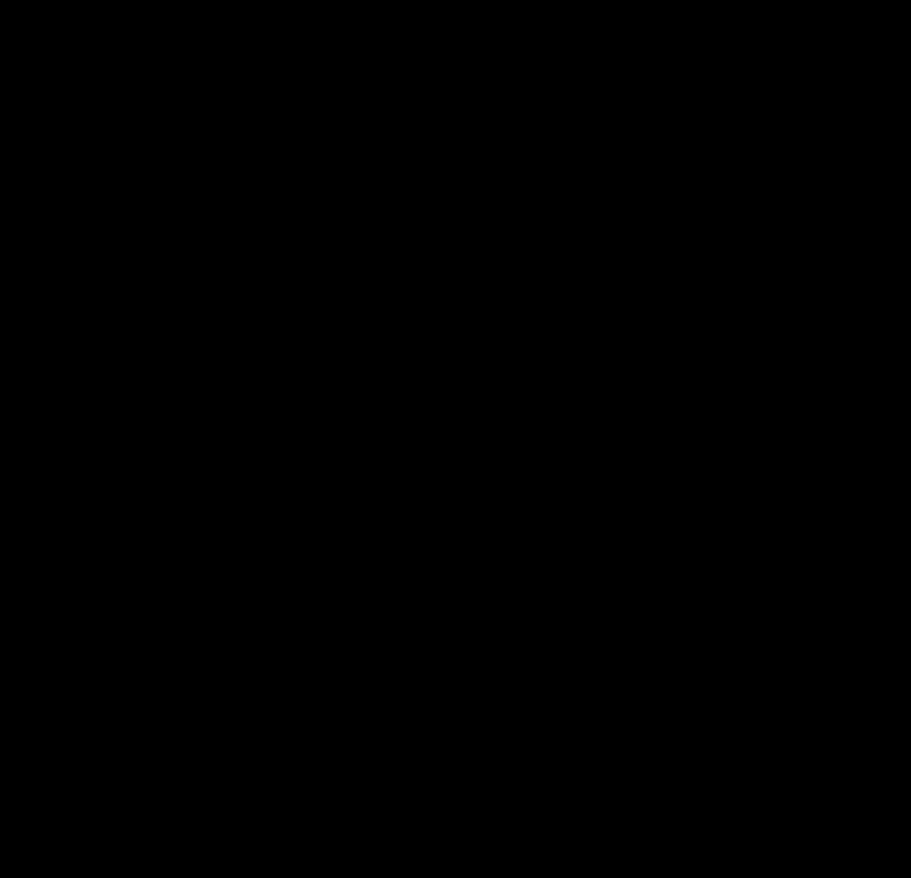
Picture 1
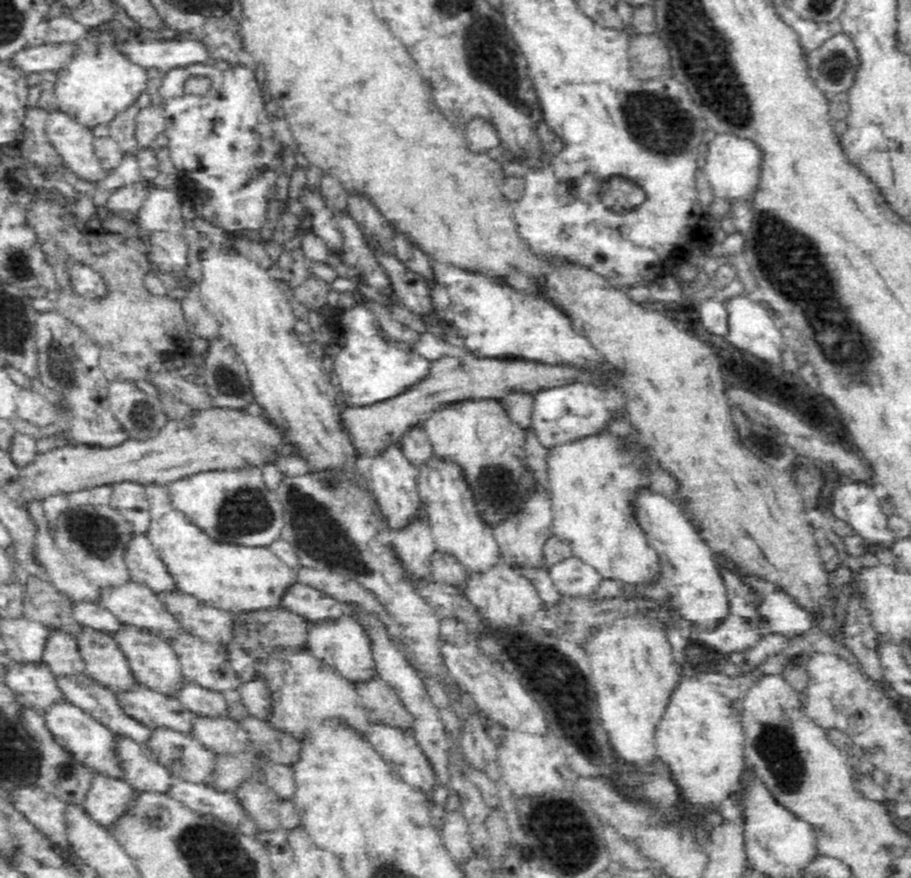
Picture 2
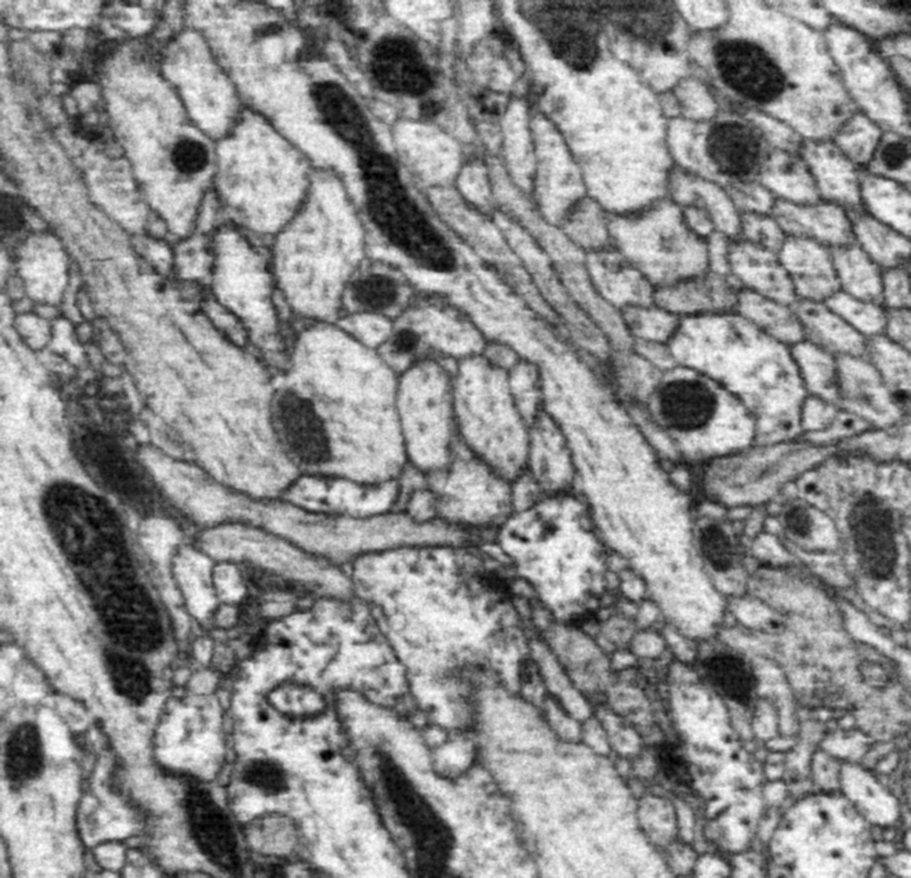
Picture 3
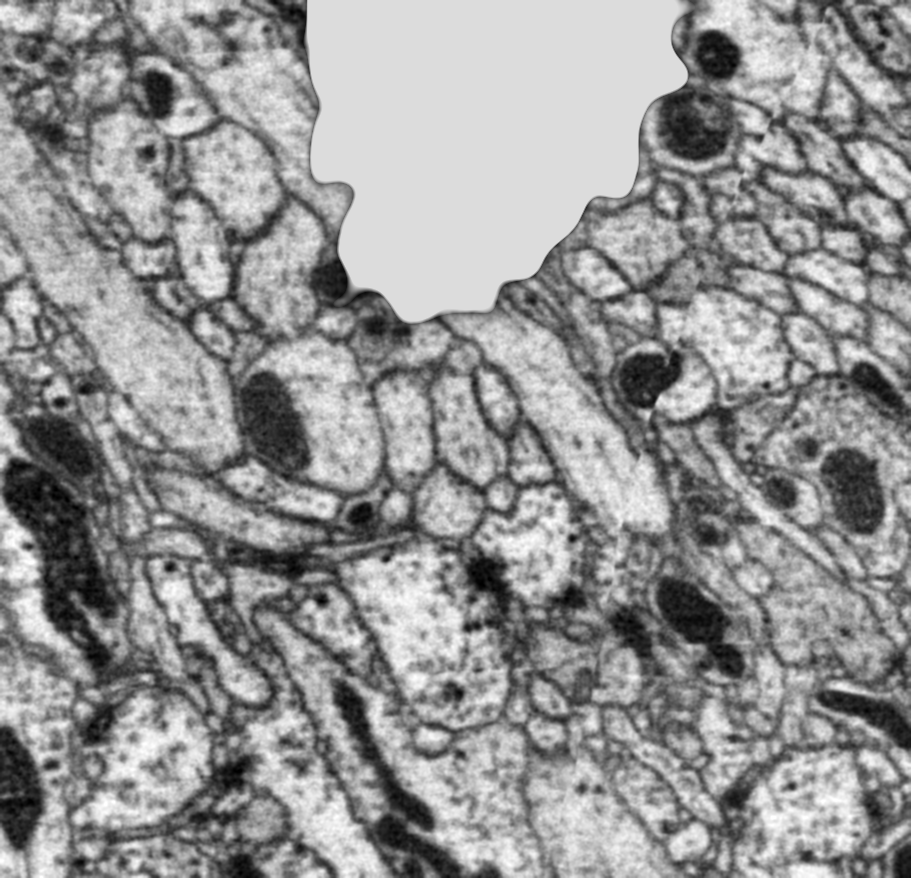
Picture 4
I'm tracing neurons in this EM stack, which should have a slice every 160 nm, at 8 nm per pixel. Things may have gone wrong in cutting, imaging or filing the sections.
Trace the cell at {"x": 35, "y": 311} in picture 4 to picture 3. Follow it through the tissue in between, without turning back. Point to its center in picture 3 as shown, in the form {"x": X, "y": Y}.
{"x": 64, "y": 343}

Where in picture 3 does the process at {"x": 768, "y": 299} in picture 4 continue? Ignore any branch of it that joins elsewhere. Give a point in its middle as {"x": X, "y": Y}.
{"x": 776, "y": 319}

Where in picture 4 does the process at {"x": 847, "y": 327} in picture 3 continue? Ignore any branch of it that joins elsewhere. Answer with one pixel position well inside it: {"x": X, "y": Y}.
{"x": 836, "y": 315}

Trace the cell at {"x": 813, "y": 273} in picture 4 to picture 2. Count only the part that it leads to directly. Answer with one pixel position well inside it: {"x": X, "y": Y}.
{"x": 95, "y": 615}

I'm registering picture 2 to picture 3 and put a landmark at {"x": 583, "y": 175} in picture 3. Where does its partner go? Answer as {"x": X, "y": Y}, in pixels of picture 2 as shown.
{"x": 369, "y": 733}

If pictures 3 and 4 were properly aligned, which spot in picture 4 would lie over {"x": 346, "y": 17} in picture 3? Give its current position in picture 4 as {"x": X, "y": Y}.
{"x": 301, "y": 4}

